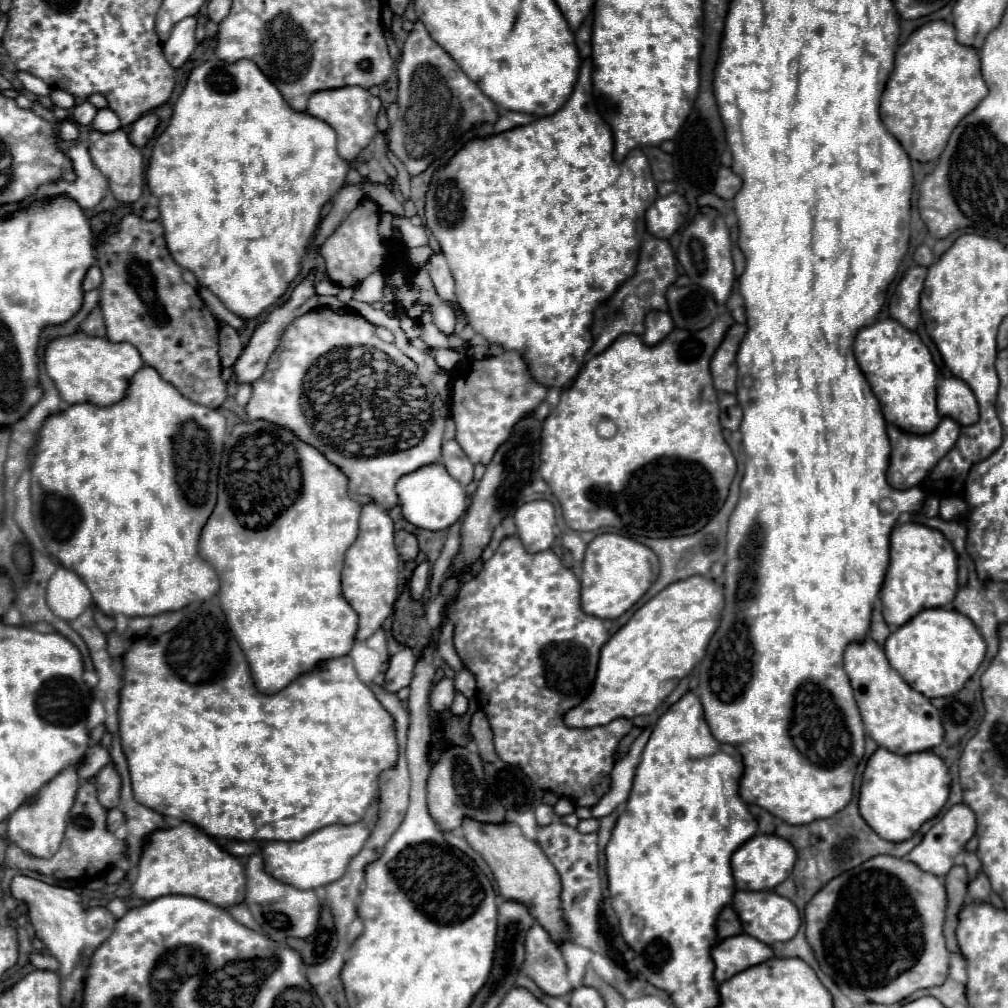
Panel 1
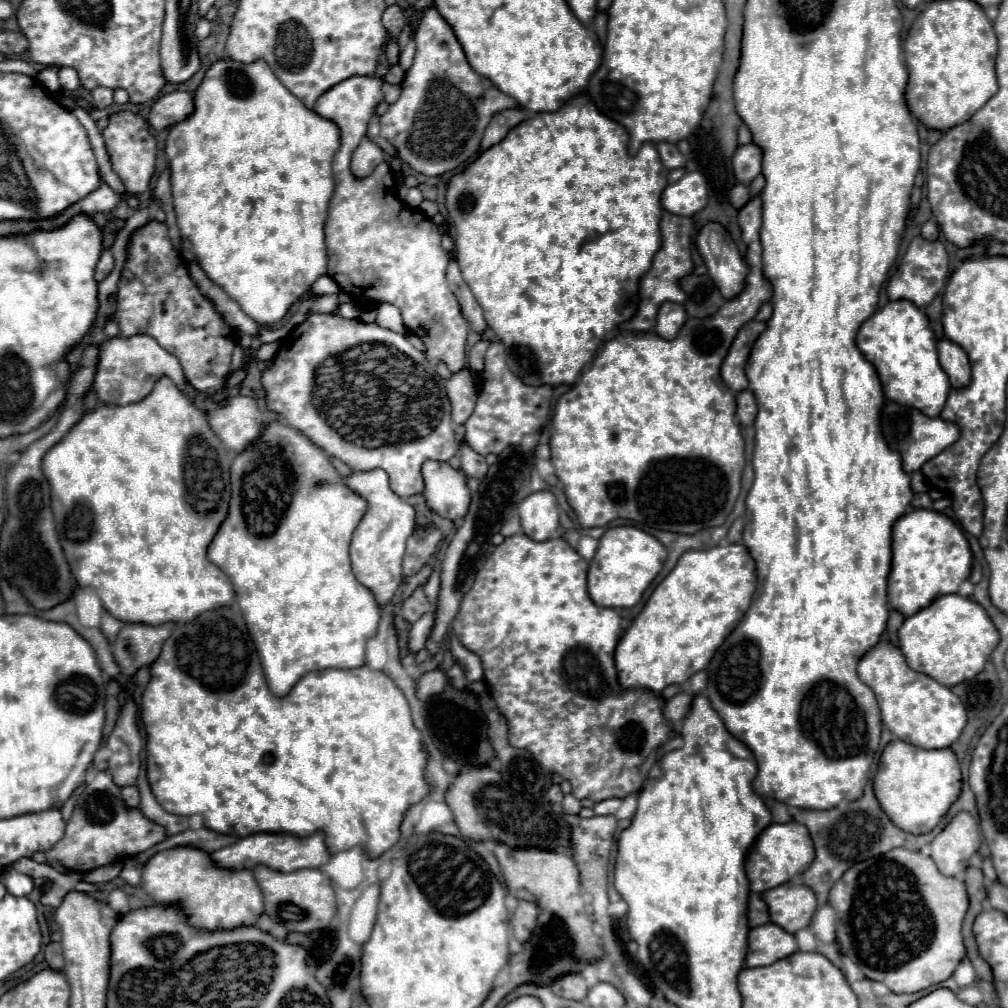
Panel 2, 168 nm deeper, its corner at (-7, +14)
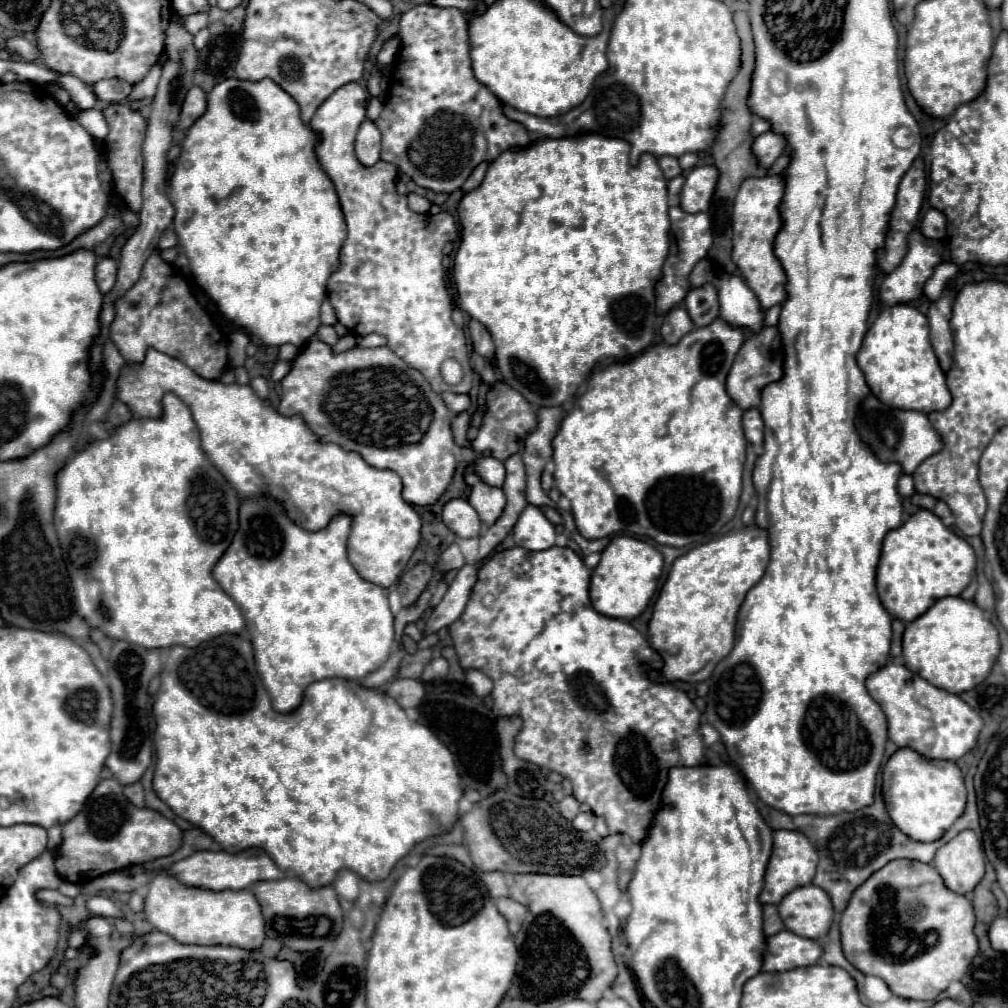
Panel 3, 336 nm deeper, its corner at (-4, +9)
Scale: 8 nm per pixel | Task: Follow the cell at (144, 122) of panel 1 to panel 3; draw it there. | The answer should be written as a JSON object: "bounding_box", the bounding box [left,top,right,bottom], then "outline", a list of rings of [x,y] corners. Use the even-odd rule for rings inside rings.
{"bounding_box":[177,87,207,131],"outline":[[[191,87],[185,97],[177,129],[183,129],[183,131],[189,129],[205,111],[207,111],[207,93],[201,87]]]}

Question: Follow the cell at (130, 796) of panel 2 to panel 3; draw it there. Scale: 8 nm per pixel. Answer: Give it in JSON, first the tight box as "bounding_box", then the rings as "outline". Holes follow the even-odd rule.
{"bounding_box":[123,783,145,807],"outline":[[[141,783],[125,785],[123,793],[125,793],[125,797],[129,797],[129,801],[133,801],[133,805],[145,807],[145,793],[143,793],[143,785]]]}

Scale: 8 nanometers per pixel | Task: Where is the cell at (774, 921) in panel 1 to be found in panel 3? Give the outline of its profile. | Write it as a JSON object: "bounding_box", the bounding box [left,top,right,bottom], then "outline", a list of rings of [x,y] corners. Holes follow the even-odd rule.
{"bounding_box":[779,885,833,939],"outline":[[[805,885],[779,903],[779,913],[789,931],[807,939],[819,939],[831,929],[833,903],[821,887]]]}

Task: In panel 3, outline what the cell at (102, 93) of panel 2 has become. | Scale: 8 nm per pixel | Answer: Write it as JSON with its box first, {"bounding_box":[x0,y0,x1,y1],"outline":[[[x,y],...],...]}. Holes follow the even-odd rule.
{"bounding_box":[93,79,133,103],"outline":[[[101,79],[93,85],[95,95],[107,103],[123,103],[127,99],[127,95],[131,93],[131,89],[133,89],[133,85],[127,81],[121,81],[121,79]]]}

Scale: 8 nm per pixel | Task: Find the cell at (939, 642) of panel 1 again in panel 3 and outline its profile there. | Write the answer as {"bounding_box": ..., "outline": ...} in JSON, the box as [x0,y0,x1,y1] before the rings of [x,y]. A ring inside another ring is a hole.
{"bounding_box":[903,597,999,693],"outline":[[[943,597],[935,605],[911,621],[903,633],[905,665],[925,677],[931,685],[949,693],[963,693],[987,679],[999,655],[999,633],[973,601],[961,597]]]}

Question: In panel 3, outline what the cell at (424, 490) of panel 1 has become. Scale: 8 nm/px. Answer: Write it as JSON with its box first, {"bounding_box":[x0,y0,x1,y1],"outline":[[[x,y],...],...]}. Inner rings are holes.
{"bounding_box":[443,499,481,537],"outline":[[[453,499],[443,507],[443,521],[457,537],[479,537],[481,519],[469,501]]]}

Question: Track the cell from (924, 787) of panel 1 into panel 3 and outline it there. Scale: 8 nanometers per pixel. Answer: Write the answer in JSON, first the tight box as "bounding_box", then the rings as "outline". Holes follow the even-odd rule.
{"bounding_box":[883,749,967,841],"outline":[[[897,749],[883,769],[883,797],[889,817],[915,841],[937,841],[963,815],[967,805],[965,781],[953,761],[933,761],[913,749]]]}

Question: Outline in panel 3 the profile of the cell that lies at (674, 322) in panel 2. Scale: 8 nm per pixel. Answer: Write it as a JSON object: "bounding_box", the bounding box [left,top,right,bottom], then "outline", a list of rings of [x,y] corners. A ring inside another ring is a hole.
{"bounding_box":[661,309,693,345],"outline":[[[673,309],[667,317],[665,323],[661,327],[661,335],[665,339],[665,343],[669,345],[677,345],[681,341],[683,335],[687,335],[689,331],[693,331],[693,321],[689,317],[689,313],[685,309]]]}

